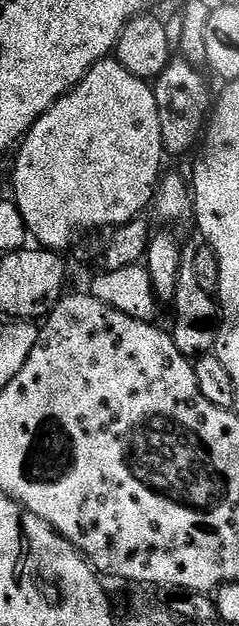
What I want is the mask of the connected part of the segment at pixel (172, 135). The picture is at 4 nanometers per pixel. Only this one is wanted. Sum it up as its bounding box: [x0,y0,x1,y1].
[152,59,212,154]

